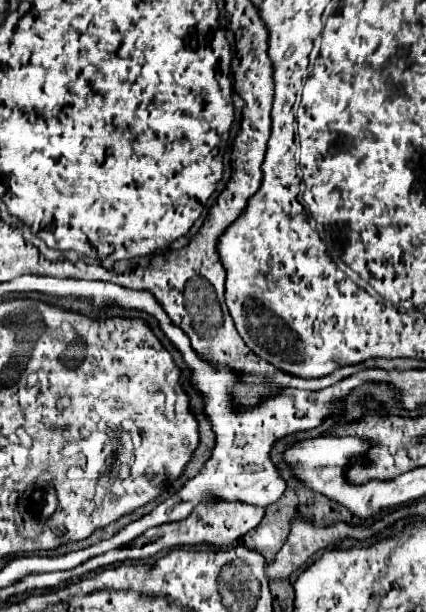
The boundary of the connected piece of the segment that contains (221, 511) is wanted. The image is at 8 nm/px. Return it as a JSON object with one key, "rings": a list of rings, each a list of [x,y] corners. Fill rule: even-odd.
{"rings":[[[208,500],[198,504],[198,508],[194,508],[194,512],[190,514],[188,522],[186,522],[186,544],[214,544],[214,546],[226,546],[232,544],[234,540],[242,538],[246,532],[254,530],[262,518],[264,518],[266,508],[258,508],[252,504],[238,504],[238,502],[220,502],[220,500]]]}

